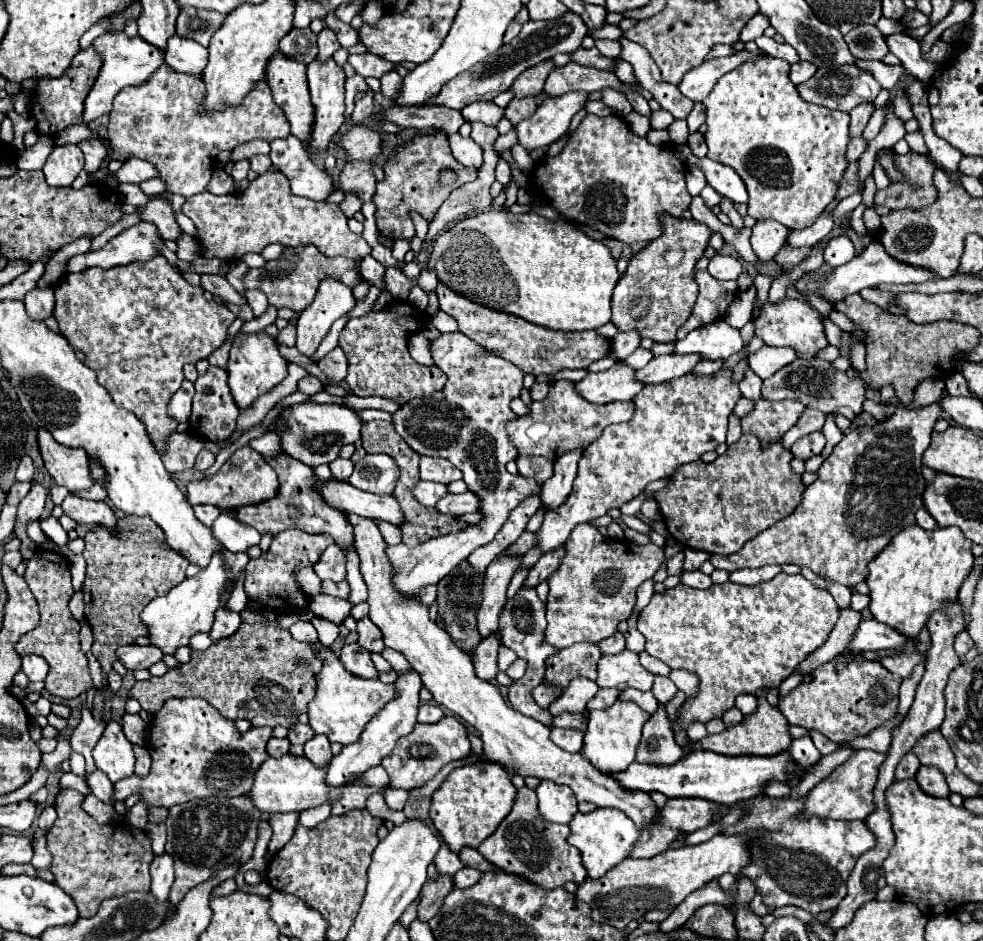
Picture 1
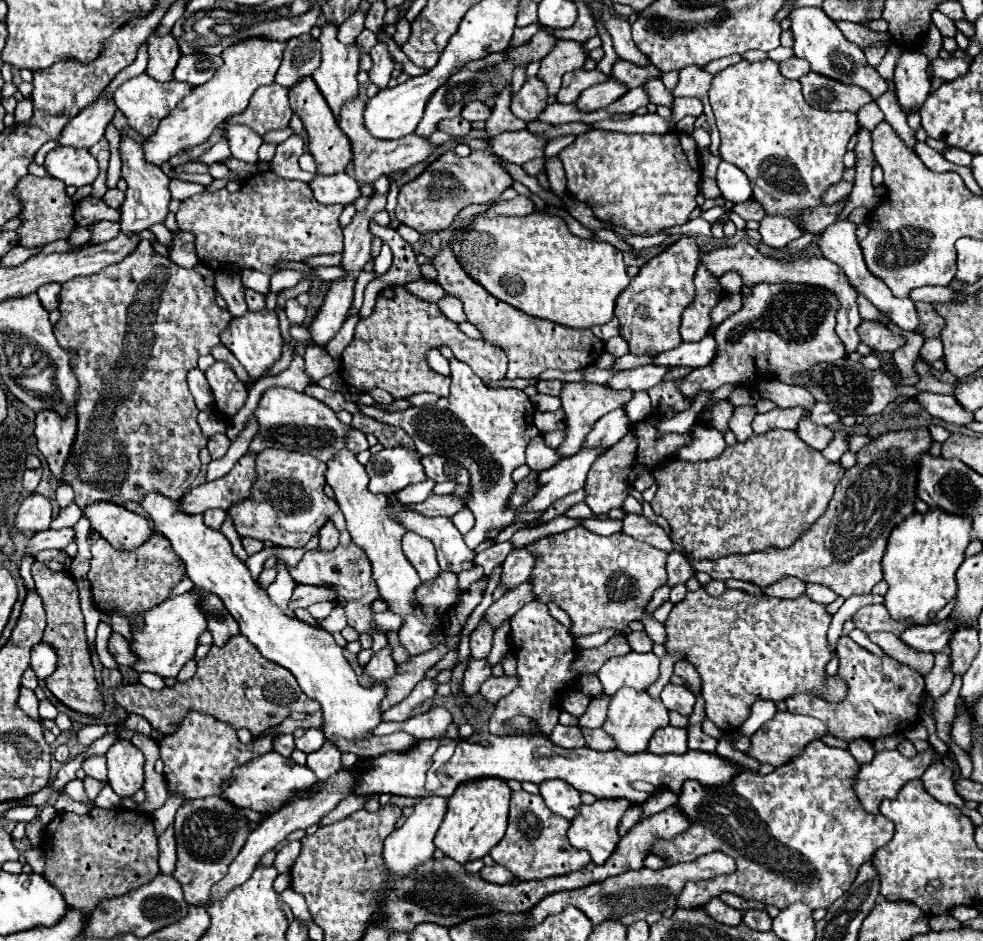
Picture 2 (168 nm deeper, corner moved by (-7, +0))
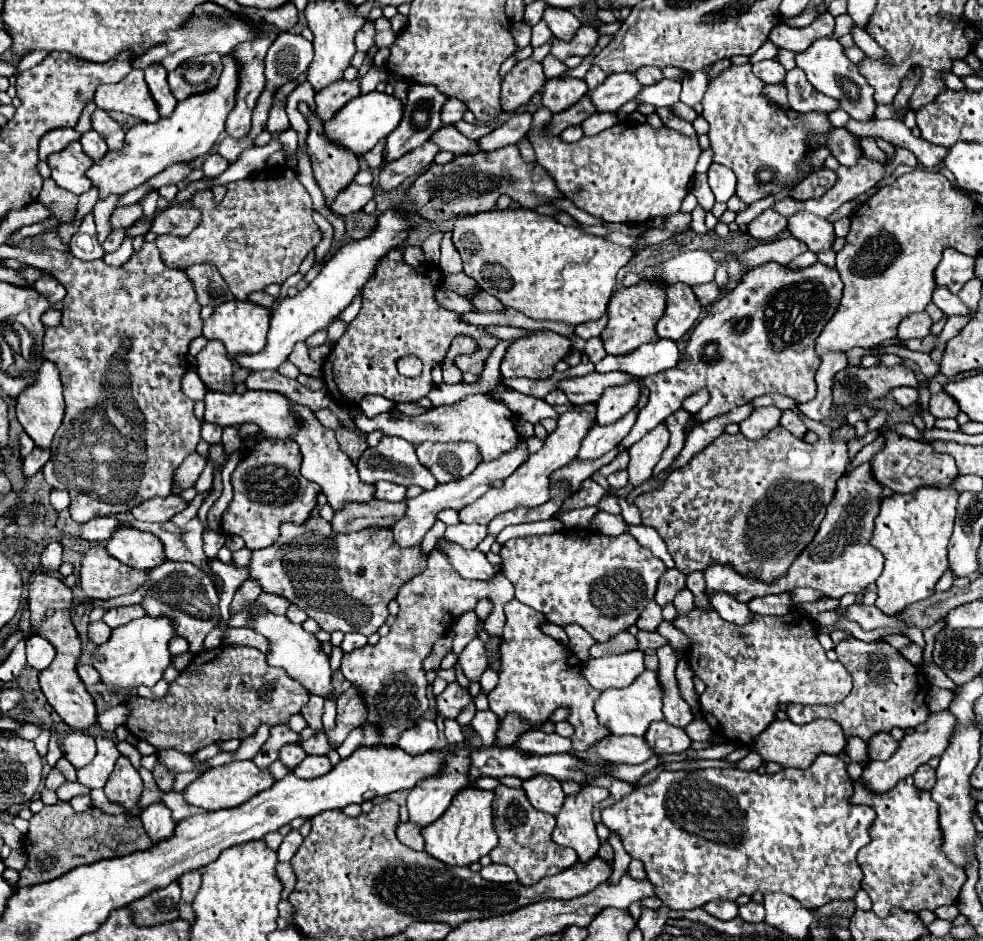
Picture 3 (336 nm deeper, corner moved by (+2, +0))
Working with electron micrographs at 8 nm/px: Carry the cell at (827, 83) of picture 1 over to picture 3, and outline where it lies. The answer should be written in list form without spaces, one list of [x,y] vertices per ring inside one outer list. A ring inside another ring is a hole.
[[[797,67],[787,71],[785,75],[785,87],[789,93],[789,107],[797,113],[829,113],[833,109],[837,109],[839,103],[835,103],[835,99],[817,93],[811,83],[807,83],[803,71],[799,71]]]

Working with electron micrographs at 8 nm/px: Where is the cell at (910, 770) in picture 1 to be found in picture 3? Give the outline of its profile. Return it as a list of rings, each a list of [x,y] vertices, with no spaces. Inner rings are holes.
[[[877,733],[867,743],[867,753],[869,753],[871,761],[875,761],[875,759],[885,761],[897,751],[897,747],[899,747],[899,743],[889,733]]]

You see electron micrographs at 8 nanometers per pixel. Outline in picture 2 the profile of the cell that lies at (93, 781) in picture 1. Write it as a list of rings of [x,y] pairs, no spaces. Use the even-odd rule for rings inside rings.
[[[90,757],[88,761],[84,761],[82,769],[86,771],[86,775],[98,779],[100,783],[108,783],[108,771],[106,771],[106,759],[102,757]]]

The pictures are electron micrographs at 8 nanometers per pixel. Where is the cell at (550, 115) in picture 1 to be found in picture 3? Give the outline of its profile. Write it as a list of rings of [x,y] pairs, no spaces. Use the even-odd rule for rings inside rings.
[[[615,73],[605,79],[595,91],[589,91],[597,111],[619,111],[621,105],[635,99],[643,91],[643,85],[633,73]]]

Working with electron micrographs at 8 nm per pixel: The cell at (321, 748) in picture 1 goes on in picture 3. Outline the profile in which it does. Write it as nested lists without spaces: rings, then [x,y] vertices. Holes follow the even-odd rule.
[[[309,755],[307,759],[303,759],[303,763],[299,763],[299,767],[295,769],[295,775],[297,777],[303,777],[303,779],[315,779],[315,777],[321,777],[325,775],[327,771],[331,771],[331,763],[327,757],[317,757],[317,755]]]

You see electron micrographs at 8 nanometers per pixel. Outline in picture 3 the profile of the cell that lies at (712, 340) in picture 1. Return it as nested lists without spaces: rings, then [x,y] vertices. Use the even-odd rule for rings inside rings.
[[[659,339],[655,343],[645,343],[643,347],[637,347],[635,351],[631,351],[631,355],[629,353],[619,357],[607,355],[599,363],[595,363],[595,371],[597,373],[621,371],[639,379],[665,371],[667,367],[675,367],[677,361],[679,361],[677,343],[671,339]]]

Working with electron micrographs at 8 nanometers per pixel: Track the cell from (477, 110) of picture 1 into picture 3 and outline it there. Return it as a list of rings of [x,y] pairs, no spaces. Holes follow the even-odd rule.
[[[447,99],[443,109],[441,109],[441,121],[443,121],[443,125],[453,125],[453,123],[461,121],[465,109],[467,109],[465,103],[461,103],[459,99]]]

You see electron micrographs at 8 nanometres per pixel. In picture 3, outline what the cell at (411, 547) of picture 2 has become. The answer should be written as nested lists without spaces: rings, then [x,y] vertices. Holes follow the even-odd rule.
[[[521,439],[521,443],[517,443],[511,451],[499,455],[497,459],[493,461],[483,461],[479,463],[479,467],[465,479],[457,479],[457,481],[451,481],[451,483],[445,483],[445,485],[439,485],[431,491],[423,491],[419,497],[413,497],[413,499],[407,499],[407,511],[405,515],[391,527],[393,535],[395,535],[395,541],[401,545],[401,547],[413,547],[415,543],[421,543],[423,535],[433,527],[433,523],[437,521],[437,513],[441,509],[463,509],[469,501],[473,503],[477,497],[481,497],[485,491],[491,489],[491,483],[497,481],[497,479],[507,479],[519,465],[523,465],[529,457],[529,449],[527,449],[527,441]]]

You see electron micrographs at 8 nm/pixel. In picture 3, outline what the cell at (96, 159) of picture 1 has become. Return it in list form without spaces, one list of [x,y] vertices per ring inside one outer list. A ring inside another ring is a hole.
[[[87,131],[81,135],[81,145],[83,145],[83,151],[93,159],[93,161],[99,161],[107,151],[107,143],[103,141],[103,137],[97,133],[97,131]]]

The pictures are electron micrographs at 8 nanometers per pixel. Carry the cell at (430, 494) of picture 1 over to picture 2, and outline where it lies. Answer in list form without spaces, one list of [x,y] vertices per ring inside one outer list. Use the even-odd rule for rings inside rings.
[[[426,479],[422,483],[414,483],[414,485],[408,485],[404,487],[404,491],[398,491],[396,497],[402,501],[402,503],[408,503],[408,505],[414,505],[414,503],[422,503],[426,501],[430,495],[432,495],[432,489],[434,489],[434,481],[432,479]]]

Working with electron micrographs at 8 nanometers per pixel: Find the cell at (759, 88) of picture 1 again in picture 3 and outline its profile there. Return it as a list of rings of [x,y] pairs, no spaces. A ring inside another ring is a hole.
[[[733,65],[719,77],[709,81],[703,97],[703,117],[709,123],[709,141],[713,161],[729,167],[737,175],[735,195],[751,205],[767,195],[779,193],[787,183],[799,177],[799,163],[813,151],[809,135],[829,133],[833,127],[825,113],[799,115],[789,107],[777,107],[761,95],[763,81],[759,81],[751,65]]]

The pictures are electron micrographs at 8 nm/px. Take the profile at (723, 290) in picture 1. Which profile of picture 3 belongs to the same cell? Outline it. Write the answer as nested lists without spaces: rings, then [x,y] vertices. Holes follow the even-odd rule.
[[[675,283],[667,287],[667,305],[665,313],[655,325],[659,337],[679,341],[697,321],[701,305],[691,287],[685,283]]]

